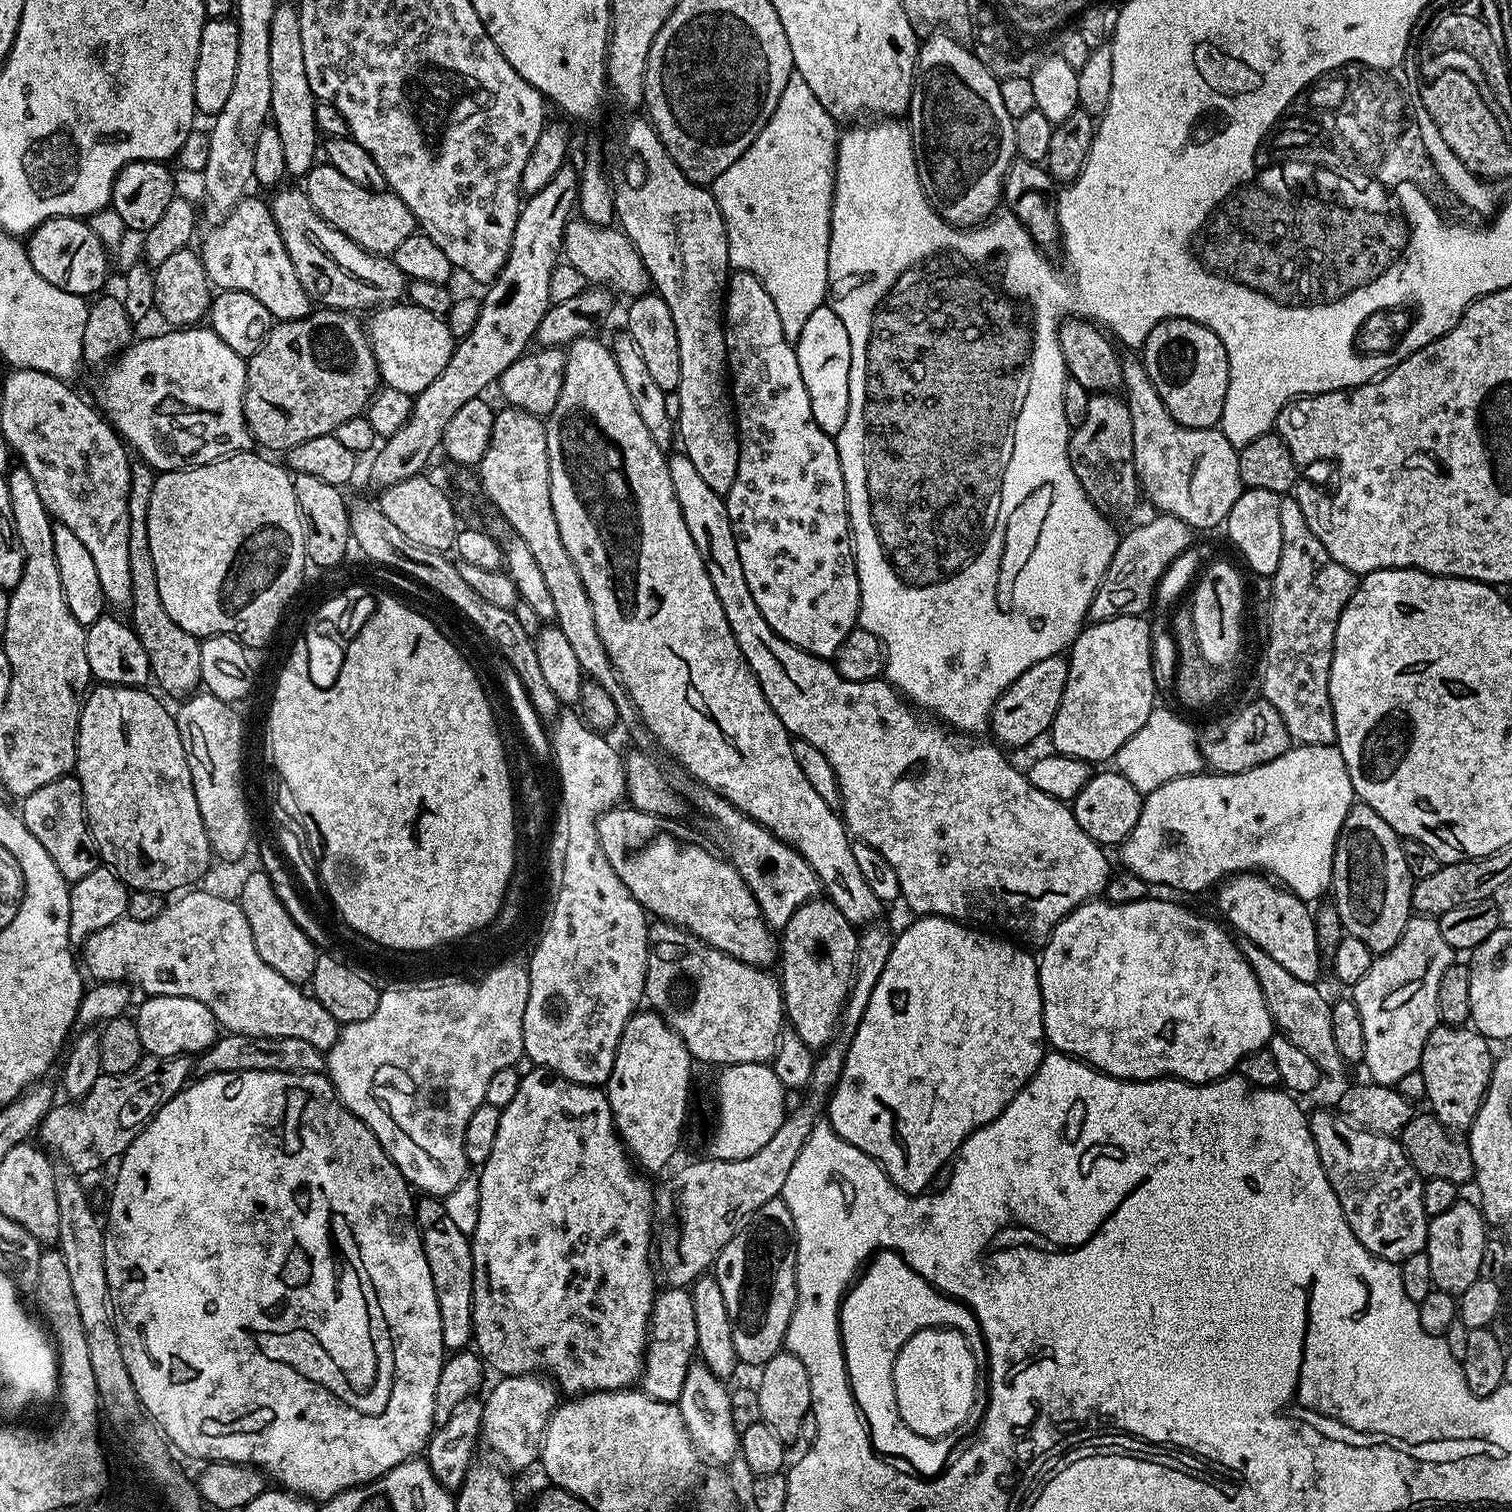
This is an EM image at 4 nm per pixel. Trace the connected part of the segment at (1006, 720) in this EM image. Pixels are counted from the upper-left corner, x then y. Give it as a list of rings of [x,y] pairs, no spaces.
[[[1063,655],[1051,656],[1026,670],[996,700],[992,708],[990,732],[993,732],[995,743],[1008,748],[1024,748],[1032,744],[1040,735],[1047,733],[1058,714],[1062,702],[1062,690],[1066,690],[1068,661]]]

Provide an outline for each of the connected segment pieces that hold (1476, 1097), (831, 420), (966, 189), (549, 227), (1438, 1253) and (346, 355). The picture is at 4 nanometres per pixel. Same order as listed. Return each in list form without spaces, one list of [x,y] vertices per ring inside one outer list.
[[[1437,1024],[1436,1029],[1426,1038],[1426,1046],[1422,1046],[1421,1062],[1418,1071],[1422,1074],[1425,1082],[1425,1097],[1428,1102],[1431,1115],[1442,1122],[1442,1126],[1453,1134],[1467,1133],[1472,1127],[1474,1118],[1482,1106],[1484,1096],[1488,1093],[1488,1083],[1492,1077],[1492,1066],[1494,1063],[1493,1045],[1487,1036],[1476,1031],[1472,1026],[1457,1026],[1455,1024]]]
[[[821,306],[806,318],[802,334],[794,341],[798,370],[802,370],[802,382],[806,382],[806,394],[810,394],[810,410],[814,410],[814,422],[822,426],[827,436],[835,438],[842,430],[850,402],[850,334],[842,326],[831,306]]]
[[[933,34],[919,45],[916,78],[912,82],[912,101],[908,104],[906,123],[912,133],[918,178],[933,210],[956,228],[974,228],[1001,207],[1004,175],[1012,161],[1017,159],[1014,146],[1016,121],[1006,114],[1000,81],[990,74],[990,70],[986,70],[986,66],[982,66],[971,47],[964,47],[968,46],[947,34]]]
[[[565,166],[558,170],[558,174],[554,174],[554,178],[550,178],[550,182],[546,182],[546,186],[542,186],[542,190],[538,190],[538,194],[527,197],[523,201],[518,222],[514,226],[514,238],[510,242],[510,254],[502,270],[496,275],[496,279],[487,285],[488,293],[480,300],[480,313],[478,322],[474,322],[474,330],[470,334],[459,337],[458,343],[453,347],[452,357],[446,370],[442,370],[442,374],[438,374],[438,378],[434,378],[434,382],[426,386],[426,390],[422,390],[415,396],[408,423],[403,424],[396,433],[387,437],[383,441],[384,449],[382,444],[379,451],[371,457],[373,458],[372,480],[377,484],[377,489],[383,490],[411,476],[421,475],[425,471],[424,467],[427,466],[428,459],[435,454],[436,448],[438,452],[441,447],[446,426],[450,426],[450,418],[454,418],[454,414],[458,414],[458,410],[462,410],[466,402],[481,399],[485,395],[484,391],[491,384],[493,387],[499,381],[500,375],[517,358],[529,351],[528,343],[533,343],[538,326],[552,304],[550,274],[554,274],[557,264],[561,263],[564,231],[577,207],[579,189],[577,169]]]
[[[1464,1198],[1457,1199],[1450,1210],[1431,1217],[1428,1222],[1426,1251],[1430,1258],[1430,1274],[1433,1285],[1441,1292],[1459,1294],[1480,1279],[1482,1250],[1486,1239],[1486,1221],[1483,1212],[1475,1203],[1467,1204]]]
[[[321,307],[297,320],[281,320],[273,323],[260,349],[247,357],[244,417],[257,445],[287,450],[310,438],[331,436],[342,422],[350,422],[367,409],[381,378],[365,325],[354,317],[352,312]]]

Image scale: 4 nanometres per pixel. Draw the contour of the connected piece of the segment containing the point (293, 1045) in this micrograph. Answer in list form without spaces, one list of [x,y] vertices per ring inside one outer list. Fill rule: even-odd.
[[[228,1032],[214,1041],[195,1061],[200,1076],[231,1072],[319,1072],[326,1068],[326,1053],[303,1038],[266,1038]]]

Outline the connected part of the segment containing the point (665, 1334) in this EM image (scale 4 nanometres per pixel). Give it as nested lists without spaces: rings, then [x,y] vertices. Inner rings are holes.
[[[665,1287],[652,1307],[652,1323],[648,1325],[648,1349],[644,1351],[644,1371],[639,1387],[658,1402],[677,1403],[686,1382],[686,1374],[697,1359],[698,1326],[694,1319],[694,1298],[688,1288]]]

